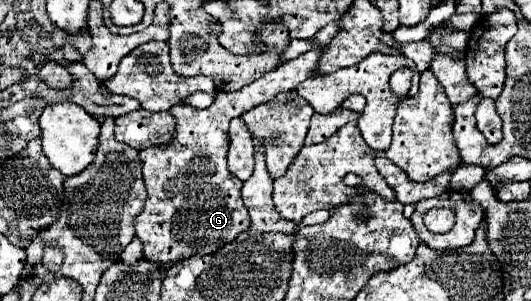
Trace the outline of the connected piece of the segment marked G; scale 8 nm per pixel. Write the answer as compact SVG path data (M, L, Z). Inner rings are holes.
M315 45L311 51L281 63L275 71L269 71L235 93L217 93L213 105L207 109L187 105L175 105L169 109L175 119L173 141L139 151L147 201L135 221L135 231L143 241L143 253L147 259L169 263L193 255L209 255L249 229L251 219L239 199L241 181L229 177L225 161L229 119L239 117L241 113L271 101L277 93L295 89L301 81L313 77L321 53L323 47Z

